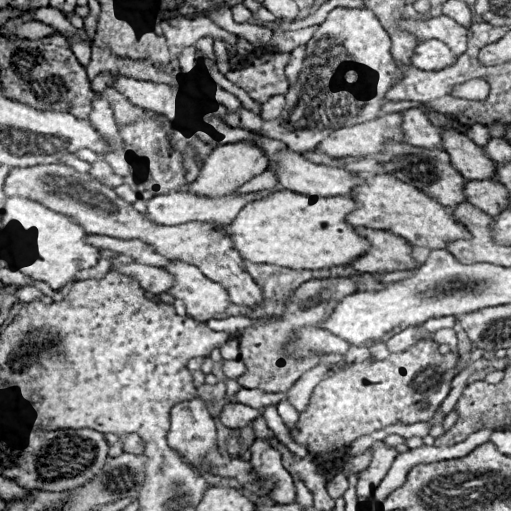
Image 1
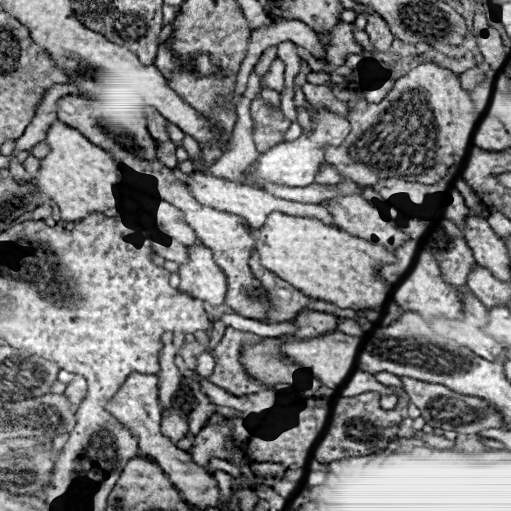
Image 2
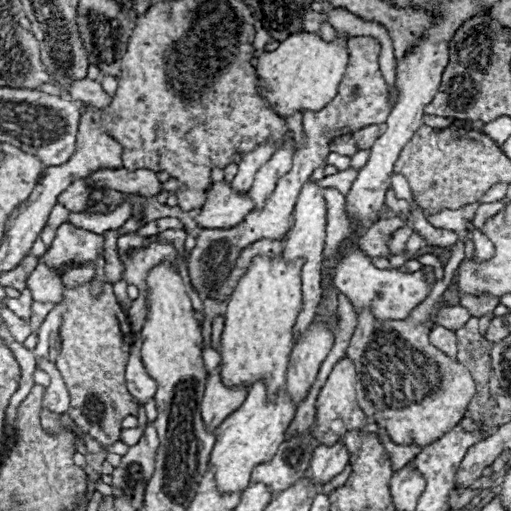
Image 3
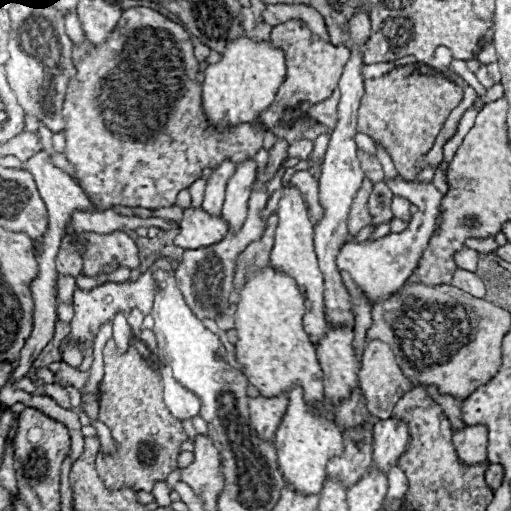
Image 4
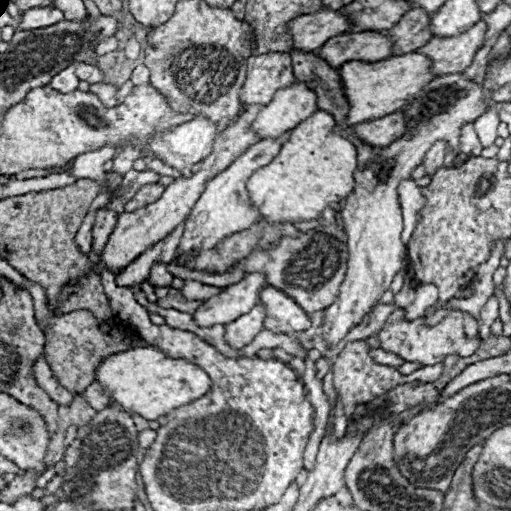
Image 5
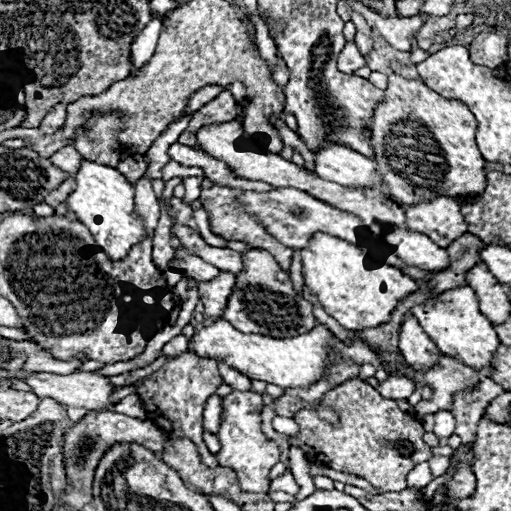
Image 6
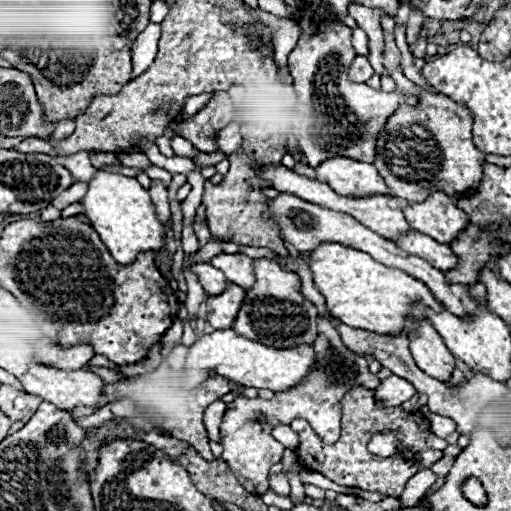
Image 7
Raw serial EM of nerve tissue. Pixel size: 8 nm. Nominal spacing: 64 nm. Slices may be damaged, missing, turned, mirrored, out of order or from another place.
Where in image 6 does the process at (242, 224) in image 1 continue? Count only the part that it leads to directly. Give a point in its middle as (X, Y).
(357, 293)

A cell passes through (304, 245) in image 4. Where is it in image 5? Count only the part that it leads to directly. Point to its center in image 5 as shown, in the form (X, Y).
(224, 206)

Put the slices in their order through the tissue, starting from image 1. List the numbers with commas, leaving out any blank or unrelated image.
1, 2, 3, 4, 5, 6, 7

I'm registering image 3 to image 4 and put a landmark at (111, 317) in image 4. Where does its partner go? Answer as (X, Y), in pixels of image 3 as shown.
(89, 269)

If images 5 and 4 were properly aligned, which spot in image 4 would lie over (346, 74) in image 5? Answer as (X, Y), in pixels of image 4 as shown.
(334, 445)

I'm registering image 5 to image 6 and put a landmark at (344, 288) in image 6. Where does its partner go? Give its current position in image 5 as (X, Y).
(316, 177)

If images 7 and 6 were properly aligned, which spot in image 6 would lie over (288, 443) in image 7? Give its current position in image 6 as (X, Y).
(295, 437)

